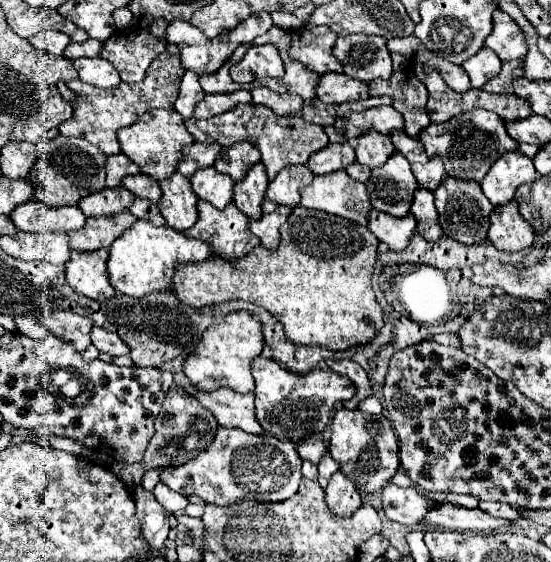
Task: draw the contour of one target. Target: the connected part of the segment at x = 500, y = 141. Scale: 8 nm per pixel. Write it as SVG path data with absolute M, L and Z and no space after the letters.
M474 110L460 116L450 118L444 124L430 124L426 126L418 140L424 144L424 150L428 156L442 156L446 172L456 178L466 180L482 180L504 152L512 152L518 148L518 142L512 140L504 128L504 120L498 118L494 112L488 110Z

